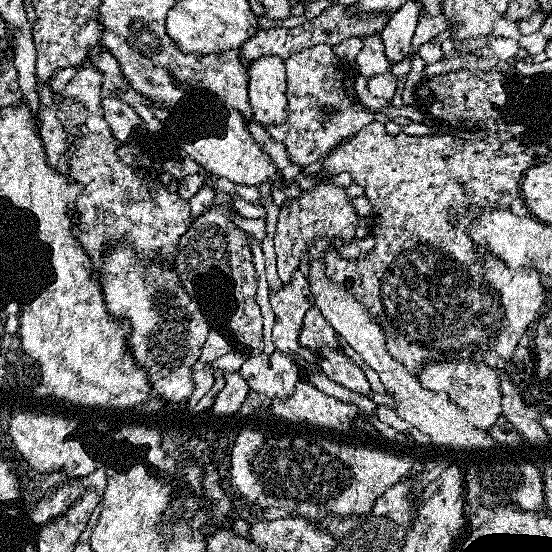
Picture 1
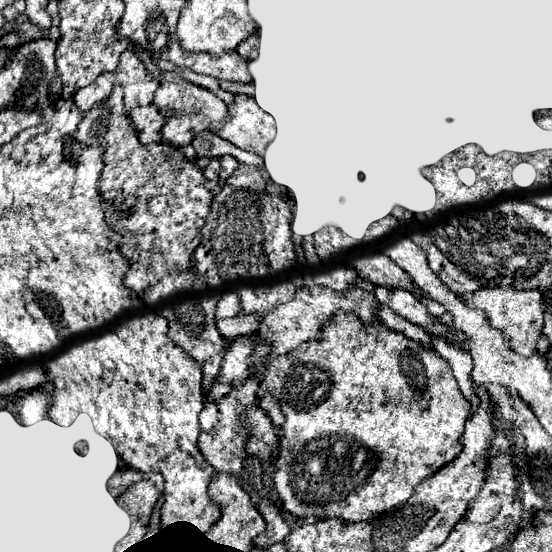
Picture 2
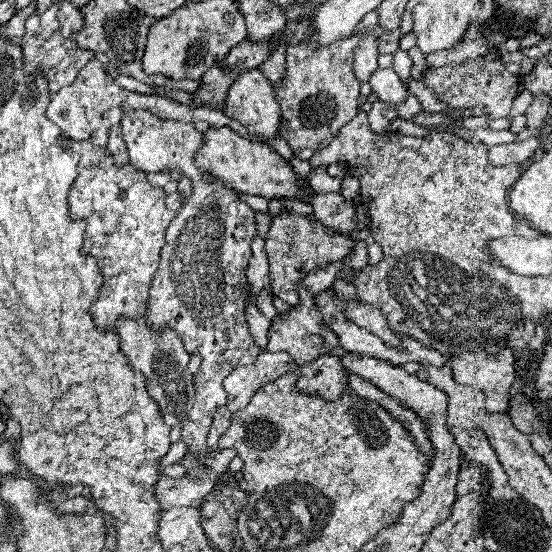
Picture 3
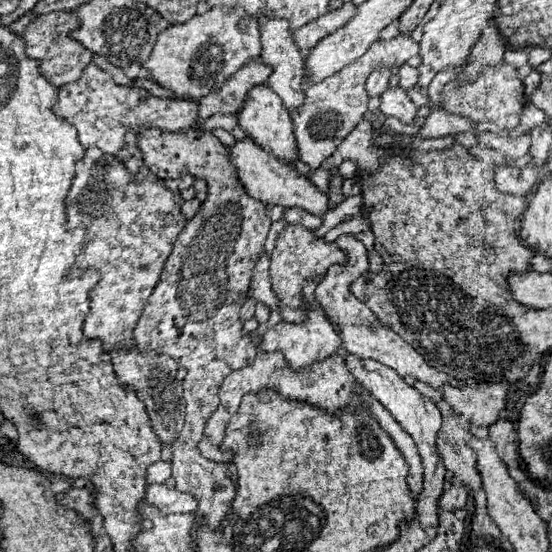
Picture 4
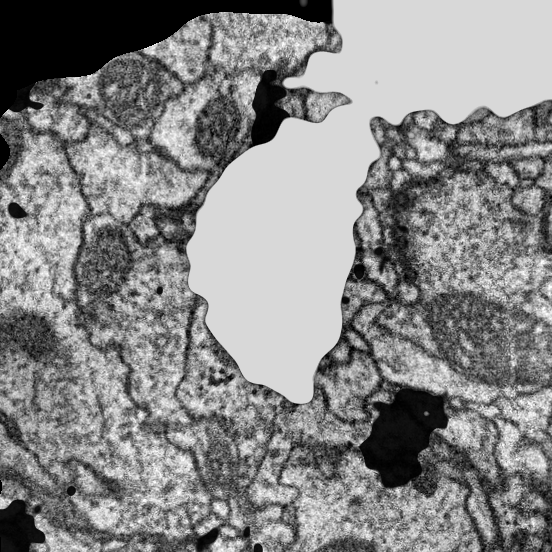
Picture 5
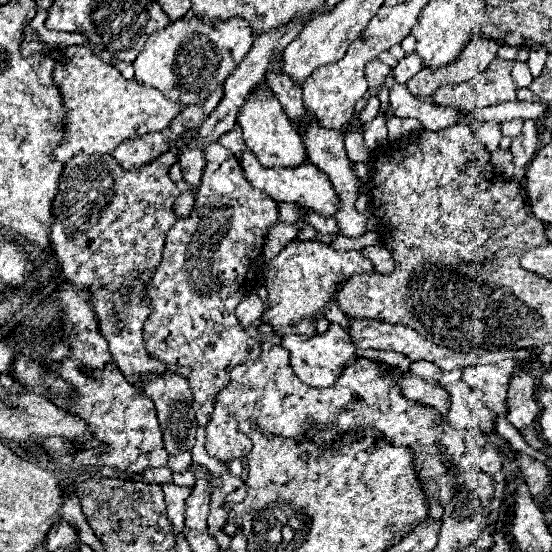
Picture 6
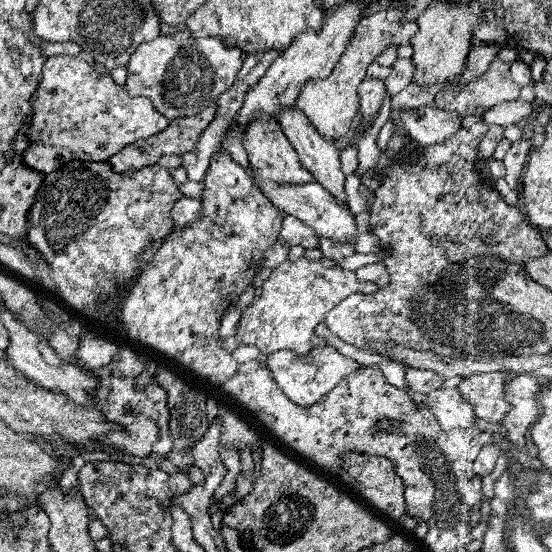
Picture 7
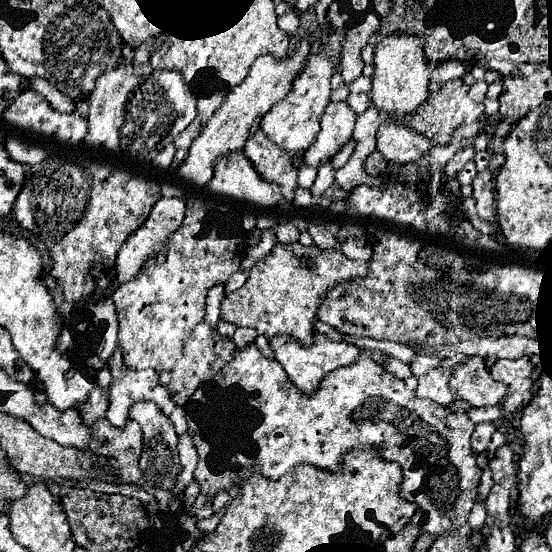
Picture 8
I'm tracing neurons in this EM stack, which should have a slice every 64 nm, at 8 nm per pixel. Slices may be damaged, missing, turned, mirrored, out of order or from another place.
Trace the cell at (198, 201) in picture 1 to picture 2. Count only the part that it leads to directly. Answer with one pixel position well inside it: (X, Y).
(229, 164)

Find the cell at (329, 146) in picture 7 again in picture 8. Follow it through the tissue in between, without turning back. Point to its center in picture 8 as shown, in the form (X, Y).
(274, 163)

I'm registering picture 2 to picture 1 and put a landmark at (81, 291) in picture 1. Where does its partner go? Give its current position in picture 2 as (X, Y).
(118, 286)

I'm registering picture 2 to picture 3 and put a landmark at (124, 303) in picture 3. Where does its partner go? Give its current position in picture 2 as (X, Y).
(159, 285)

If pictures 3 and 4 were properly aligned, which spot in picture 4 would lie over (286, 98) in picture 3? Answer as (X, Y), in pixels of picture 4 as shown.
(294, 112)

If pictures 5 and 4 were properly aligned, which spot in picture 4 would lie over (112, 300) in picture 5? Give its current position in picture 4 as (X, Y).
(92, 234)

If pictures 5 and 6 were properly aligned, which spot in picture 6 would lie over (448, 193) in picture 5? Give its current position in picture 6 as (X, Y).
(423, 149)

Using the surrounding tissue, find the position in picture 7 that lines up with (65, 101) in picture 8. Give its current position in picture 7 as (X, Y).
(100, 65)

